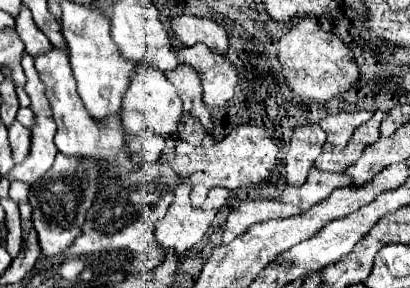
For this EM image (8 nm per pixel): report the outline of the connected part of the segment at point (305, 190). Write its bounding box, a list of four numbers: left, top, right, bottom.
[281,166,353,212]

